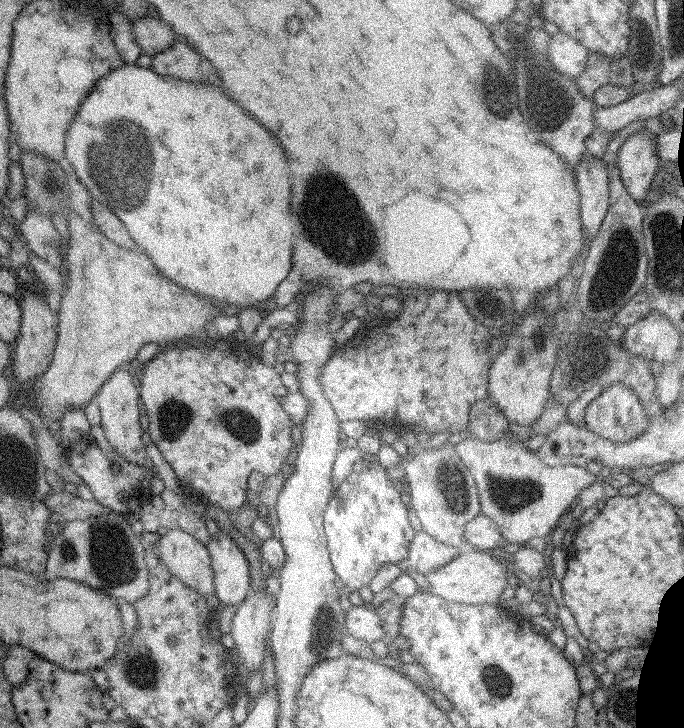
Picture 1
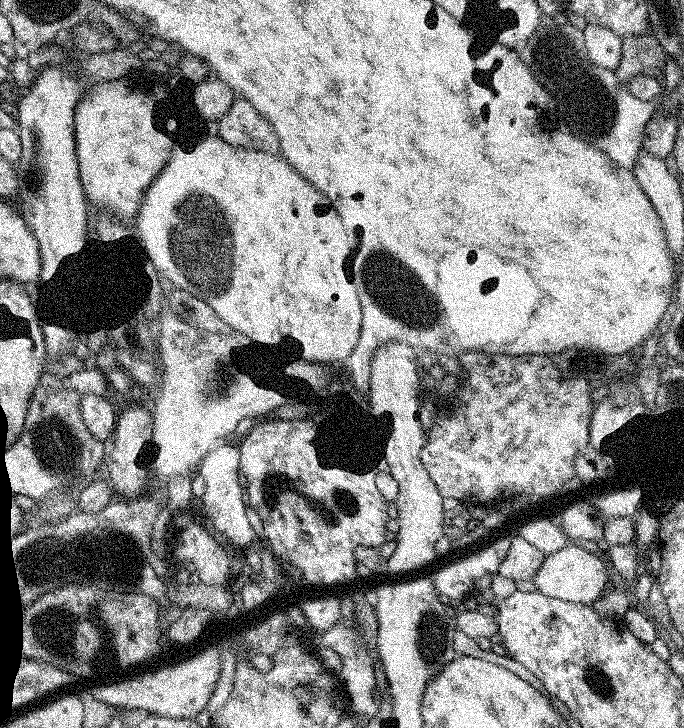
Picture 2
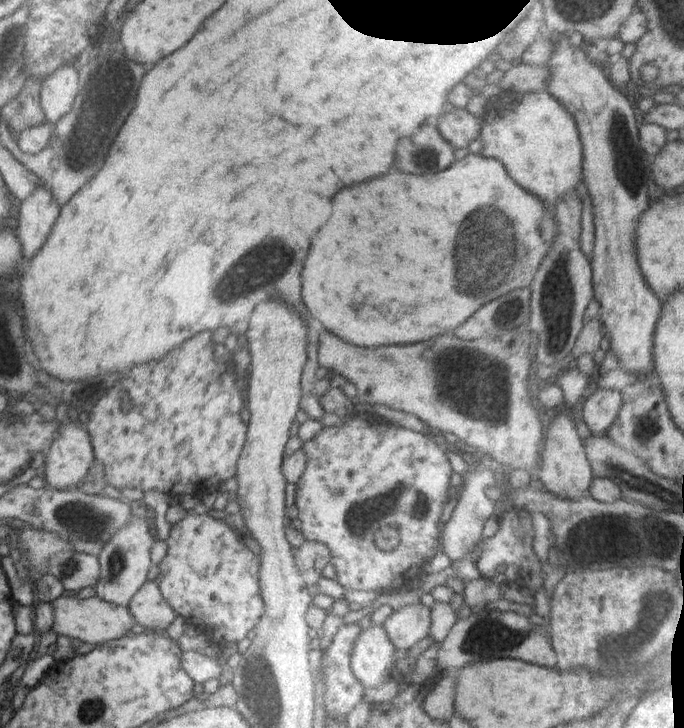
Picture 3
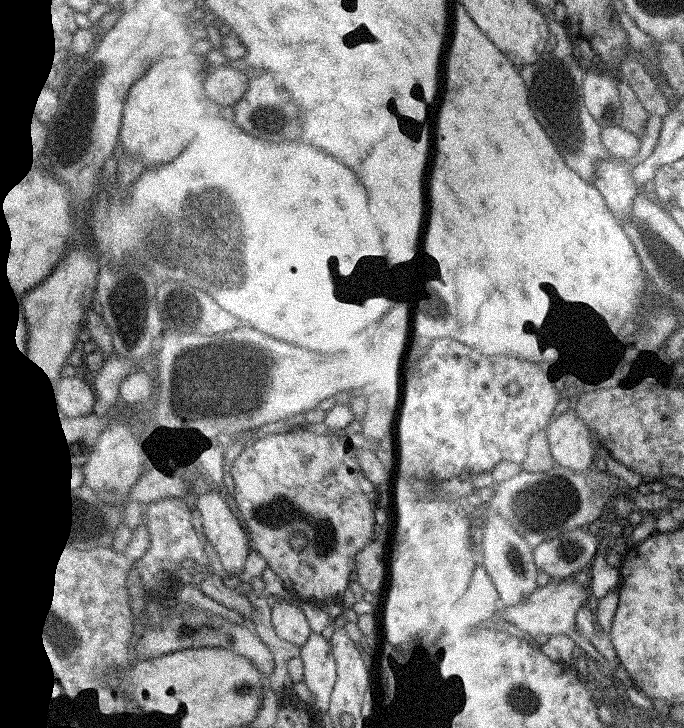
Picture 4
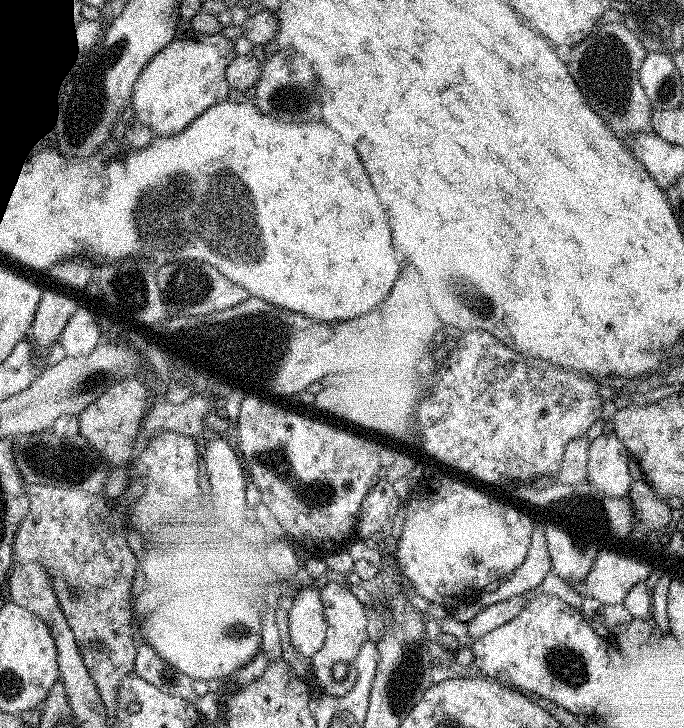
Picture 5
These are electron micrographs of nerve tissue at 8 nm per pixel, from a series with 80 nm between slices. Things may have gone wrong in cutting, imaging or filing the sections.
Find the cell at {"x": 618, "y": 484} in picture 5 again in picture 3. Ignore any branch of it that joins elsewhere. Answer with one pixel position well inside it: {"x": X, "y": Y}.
{"x": 68, "y": 460}

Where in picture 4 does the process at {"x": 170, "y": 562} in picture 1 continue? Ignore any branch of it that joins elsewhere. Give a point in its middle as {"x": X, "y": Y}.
{"x": 290, "y": 622}

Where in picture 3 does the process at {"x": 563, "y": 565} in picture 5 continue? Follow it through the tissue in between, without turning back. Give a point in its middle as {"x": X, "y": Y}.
{"x": 123, "y": 562}

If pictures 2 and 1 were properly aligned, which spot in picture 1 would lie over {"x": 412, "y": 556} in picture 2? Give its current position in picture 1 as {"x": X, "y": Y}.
{"x": 304, "y": 487}

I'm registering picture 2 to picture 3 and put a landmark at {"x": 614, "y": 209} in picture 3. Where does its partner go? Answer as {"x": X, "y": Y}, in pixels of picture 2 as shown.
{"x": 57, "y": 208}

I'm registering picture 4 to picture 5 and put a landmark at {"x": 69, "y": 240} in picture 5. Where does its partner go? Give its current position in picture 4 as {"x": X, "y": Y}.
{"x": 63, "y": 256}

